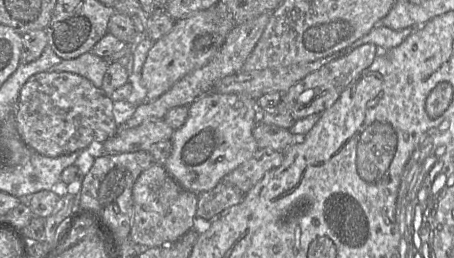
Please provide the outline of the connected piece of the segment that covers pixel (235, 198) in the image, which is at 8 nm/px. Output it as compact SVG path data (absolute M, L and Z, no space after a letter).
M221 181L212 190L197 194L195 228L199 230L199 235L205 232L203 223L212 221L225 210L239 204L246 195L238 187L225 185Z

